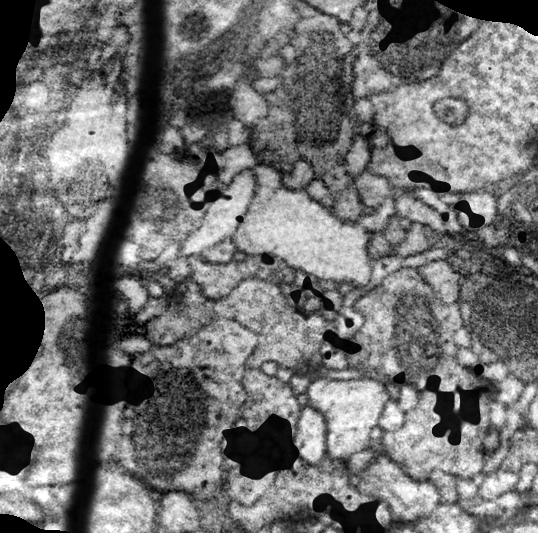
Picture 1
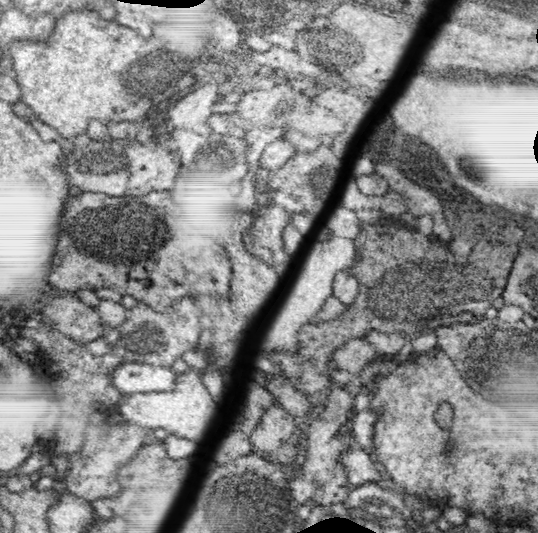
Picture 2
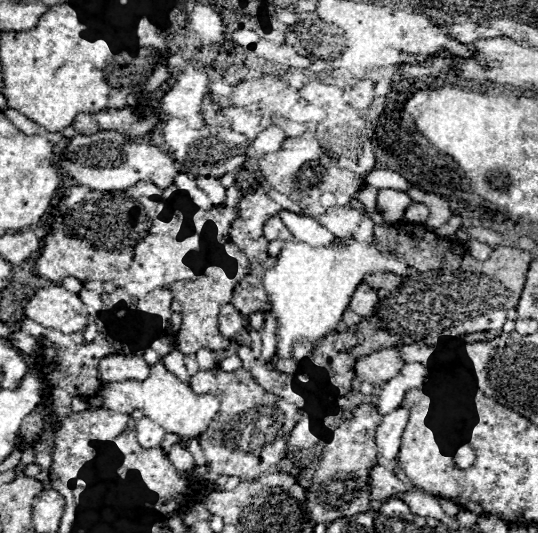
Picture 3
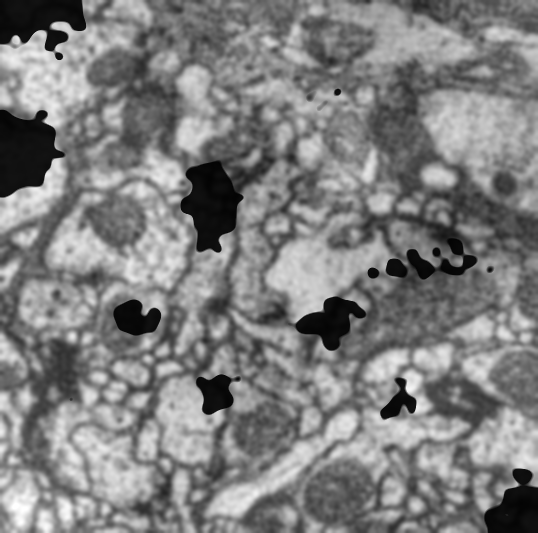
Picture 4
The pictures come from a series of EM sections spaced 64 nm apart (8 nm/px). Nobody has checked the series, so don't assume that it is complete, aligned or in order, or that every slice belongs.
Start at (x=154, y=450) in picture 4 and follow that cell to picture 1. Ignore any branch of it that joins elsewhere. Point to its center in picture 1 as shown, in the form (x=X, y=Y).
(x=391, y=419)

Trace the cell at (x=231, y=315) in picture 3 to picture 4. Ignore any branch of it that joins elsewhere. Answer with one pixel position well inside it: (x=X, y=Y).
(x=220, y=326)

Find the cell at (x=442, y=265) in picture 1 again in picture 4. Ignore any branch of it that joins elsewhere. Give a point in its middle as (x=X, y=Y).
(x=311, y=419)

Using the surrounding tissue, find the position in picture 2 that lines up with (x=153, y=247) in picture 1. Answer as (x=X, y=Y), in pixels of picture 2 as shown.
(x=280, y=183)

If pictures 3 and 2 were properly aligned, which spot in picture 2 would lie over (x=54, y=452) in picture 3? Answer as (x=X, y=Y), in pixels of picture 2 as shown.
(x=70, y=460)

